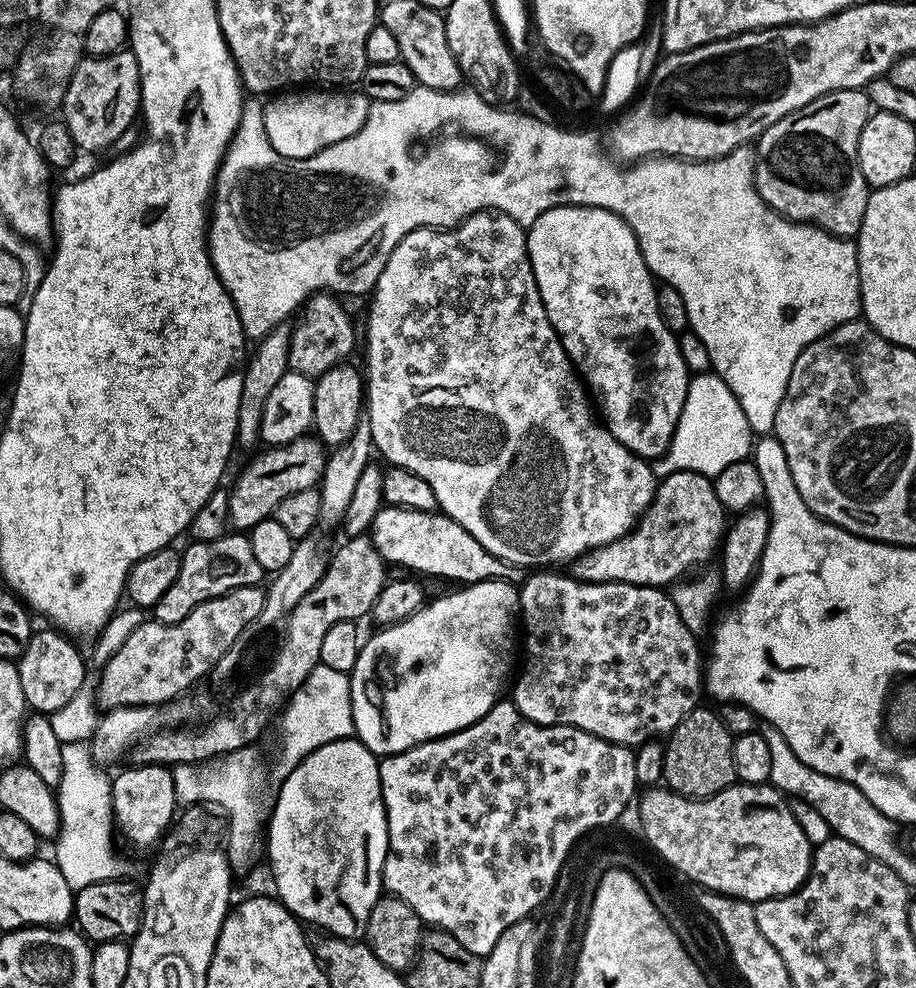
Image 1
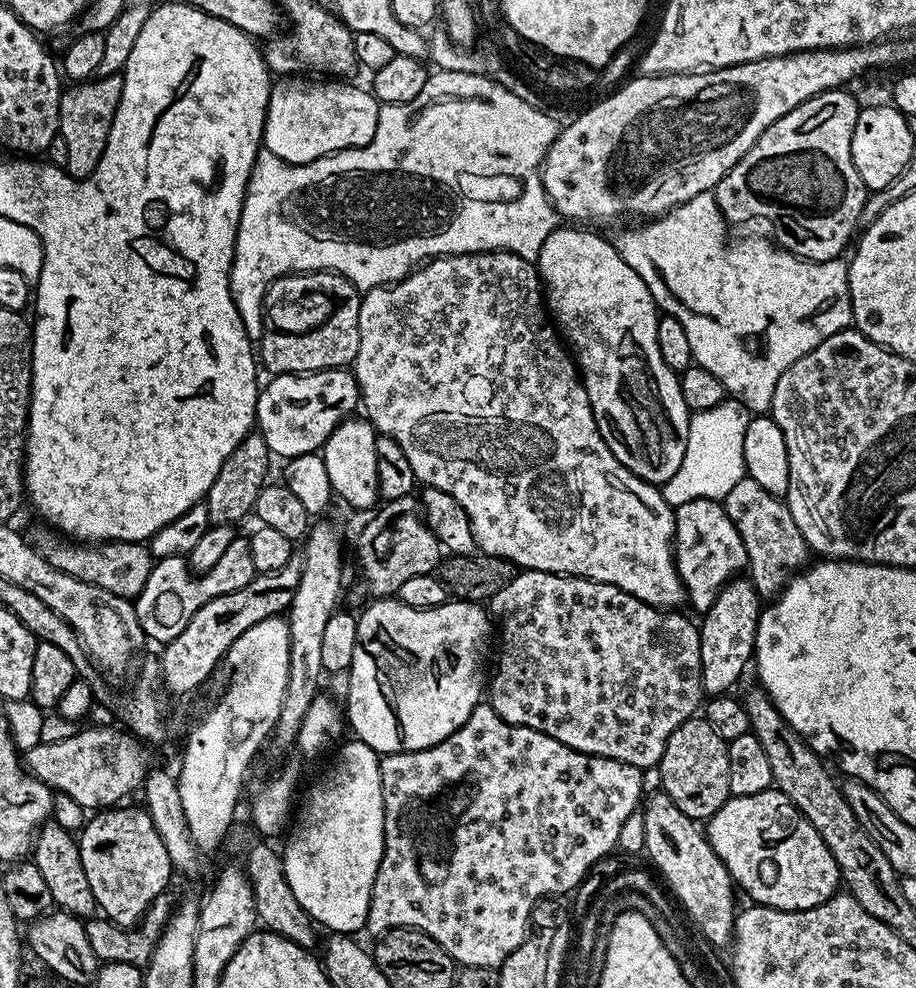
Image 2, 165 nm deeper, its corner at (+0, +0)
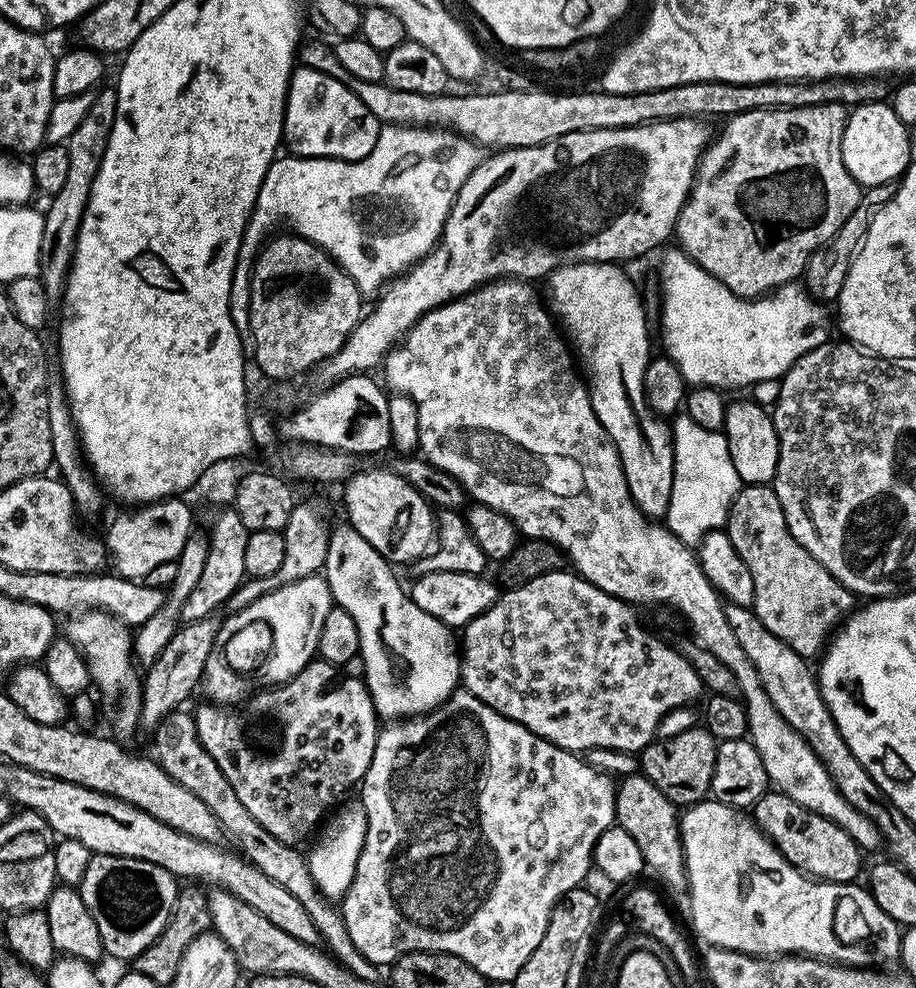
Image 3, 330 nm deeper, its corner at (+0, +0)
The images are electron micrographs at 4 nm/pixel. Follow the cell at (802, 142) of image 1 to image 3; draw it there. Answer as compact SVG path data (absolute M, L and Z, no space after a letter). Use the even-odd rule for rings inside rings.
M819 104L818 106L802 106L801 108L763 108L753 112L740 112L731 117L728 124L720 132L720 137L709 143L705 153L700 157L700 165L696 167L696 180L688 200L682 206L680 217L676 220L675 239L680 239L679 247L702 270L706 270L714 278L718 278L735 296L759 298L784 284L799 281L804 275L804 267L811 256L831 241L832 236L854 214L854 206L858 206L862 195L861 185L846 170L842 162L842 134L848 121L849 109L842 104Z

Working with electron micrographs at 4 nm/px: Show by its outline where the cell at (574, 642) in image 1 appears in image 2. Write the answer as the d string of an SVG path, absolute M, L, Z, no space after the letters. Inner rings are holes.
M520 570L513 575L512 581L490 601L490 612L500 619L500 657L496 660L496 673L491 673L486 696L492 709L506 722L523 728L533 728L574 750L588 756L605 756L611 760L621 760L633 764L641 770L659 765L666 750L666 742L682 722L693 719L702 704L702 685L700 682L700 629L691 624L680 610L655 608L653 604L634 598L626 590L613 584L599 584L596 580L586 580L579 576L566 576L554 572L534 572Z

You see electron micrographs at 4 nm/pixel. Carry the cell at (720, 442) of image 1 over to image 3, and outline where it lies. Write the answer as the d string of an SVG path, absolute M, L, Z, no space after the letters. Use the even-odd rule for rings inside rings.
M687 414L671 421L674 474L670 490L670 506L666 517L668 529L689 546L699 545L708 532L723 529L728 511L739 494L742 481L730 458L728 437L723 431L702 430Z

